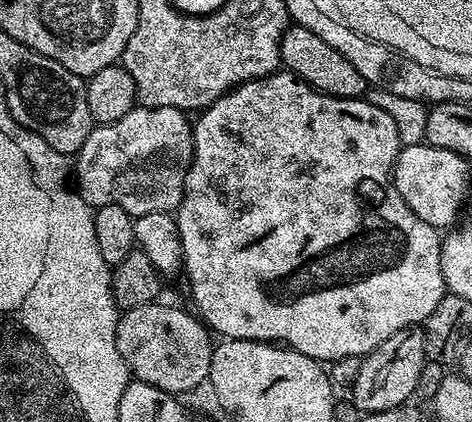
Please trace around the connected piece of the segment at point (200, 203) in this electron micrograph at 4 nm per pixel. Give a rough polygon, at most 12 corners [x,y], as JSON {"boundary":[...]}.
{"boundary":[[293,73],[195,118],[213,334],[363,359],[442,303],[398,124]]}

